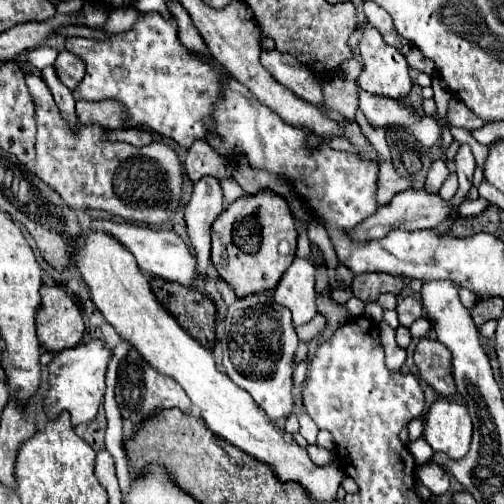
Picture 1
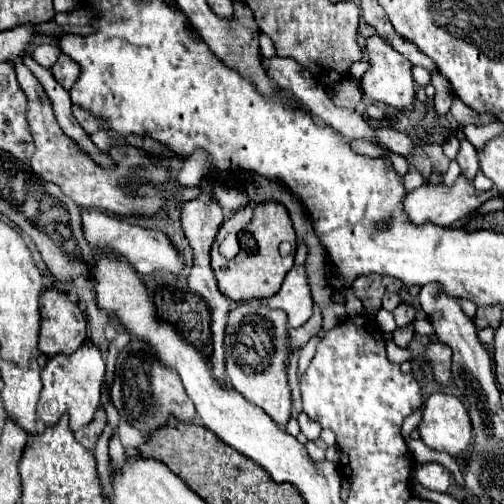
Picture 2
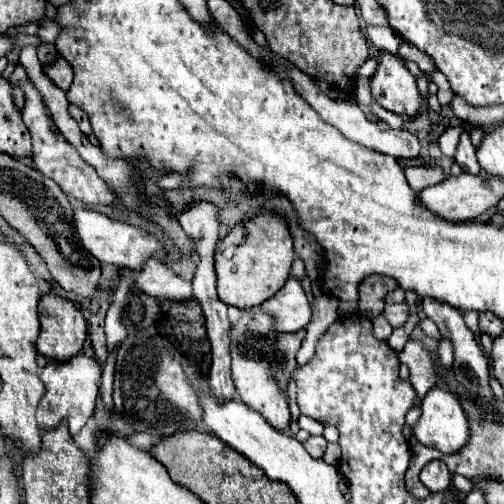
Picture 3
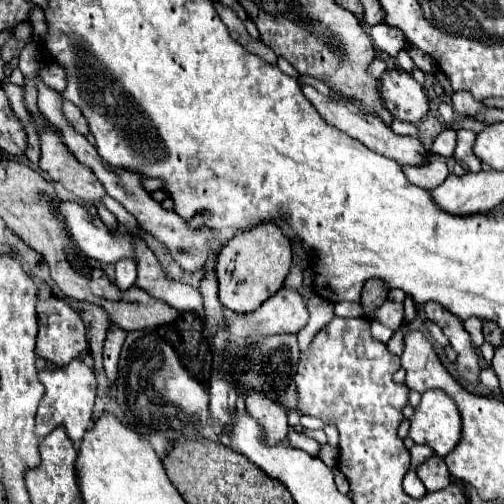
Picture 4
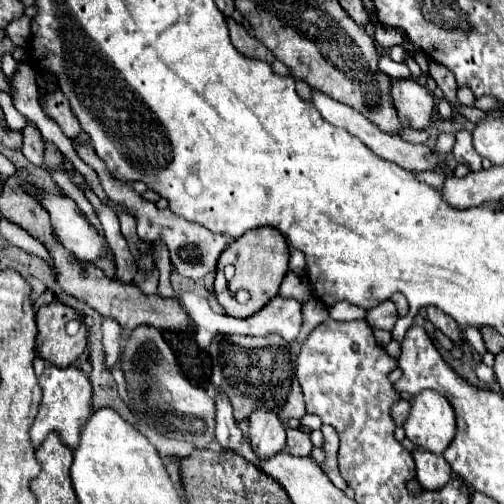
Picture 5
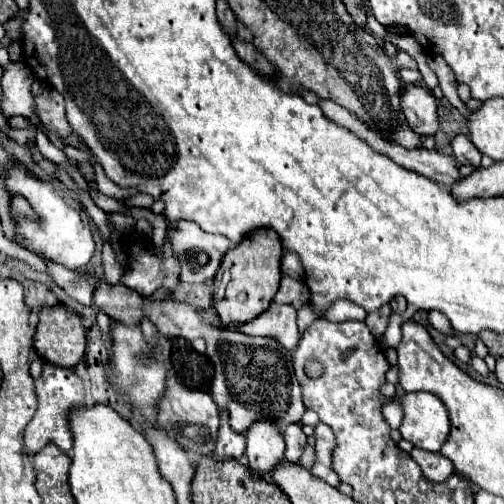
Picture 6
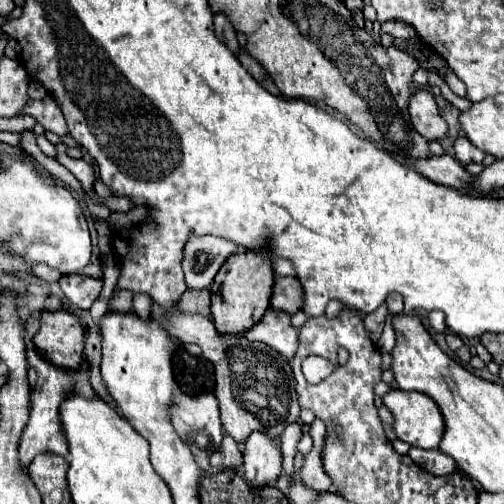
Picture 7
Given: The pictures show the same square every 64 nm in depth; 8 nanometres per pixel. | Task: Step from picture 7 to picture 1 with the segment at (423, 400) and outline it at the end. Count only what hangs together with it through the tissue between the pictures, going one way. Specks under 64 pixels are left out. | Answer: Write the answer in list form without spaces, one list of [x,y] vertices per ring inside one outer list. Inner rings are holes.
[[[438,398],[430,406],[424,422],[424,440],[432,446],[434,452],[444,452],[452,460],[460,460],[468,454],[472,420],[464,404]]]

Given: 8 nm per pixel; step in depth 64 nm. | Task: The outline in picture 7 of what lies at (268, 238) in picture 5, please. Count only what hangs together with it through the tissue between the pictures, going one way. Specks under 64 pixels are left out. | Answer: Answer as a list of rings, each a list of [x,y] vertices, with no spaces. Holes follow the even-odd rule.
[[[242,252],[220,268],[212,284],[212,320],[220,334],[242,334],[260,322],[270,304],[274,284],[272,262],[266,252]]]

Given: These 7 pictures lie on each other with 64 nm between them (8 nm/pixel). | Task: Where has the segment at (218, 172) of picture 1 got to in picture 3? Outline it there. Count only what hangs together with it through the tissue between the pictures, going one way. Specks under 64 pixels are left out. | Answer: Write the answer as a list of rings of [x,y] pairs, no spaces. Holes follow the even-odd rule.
[[[166,174],[166,176],[160,176],[156,180],[156,186],[158,188],[178,188],[182,182],[184,182],[182,176],[178,176],[178,174]]]

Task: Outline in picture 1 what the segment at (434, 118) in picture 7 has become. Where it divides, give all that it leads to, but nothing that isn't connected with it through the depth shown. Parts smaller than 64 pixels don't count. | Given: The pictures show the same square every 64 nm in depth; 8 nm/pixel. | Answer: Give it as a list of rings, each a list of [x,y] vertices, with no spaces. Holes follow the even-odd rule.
[[[366,24],[362,28],[362,40],[360,40],[358,48],[360,48],[360,58],[364,62],[364,72],[358,78],[360,88],[364,88],[370,94],[392,98],[392,100],[406,98],[406,94],[412,88],[412,78],[410,78],[410,66],[408,66],[406,58],[400,54],[400,50],[386,44],[382,40],[382,36],[376,32],[376,28],[372,28],[370,24]]]

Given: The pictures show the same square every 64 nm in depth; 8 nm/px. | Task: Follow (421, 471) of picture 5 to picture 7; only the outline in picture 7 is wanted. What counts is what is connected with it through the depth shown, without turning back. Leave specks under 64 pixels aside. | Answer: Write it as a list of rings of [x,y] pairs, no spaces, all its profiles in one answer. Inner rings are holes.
[[[410,448],[408,456],[420,464],[424,470],[428,470],[434,476],[448,476],[456,470],[456,464],[452,456],[446,456],[440,450],[424,450],[424,448]]]

